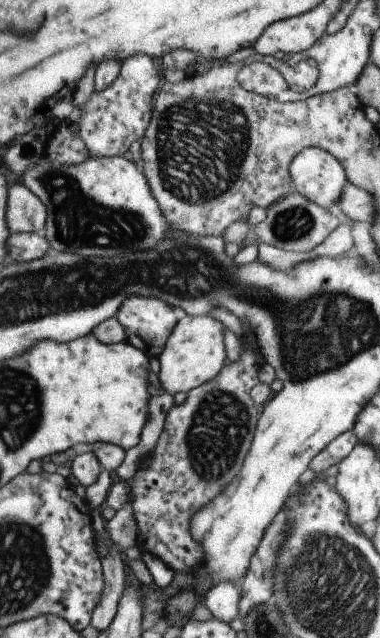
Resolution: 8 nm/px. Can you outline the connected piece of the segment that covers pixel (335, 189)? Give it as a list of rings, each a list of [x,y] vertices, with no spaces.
[[[305,148],[289,161],[288,184],[290,191],[324,208],[335,205],[348,185],[341,163],[317,148]]]

